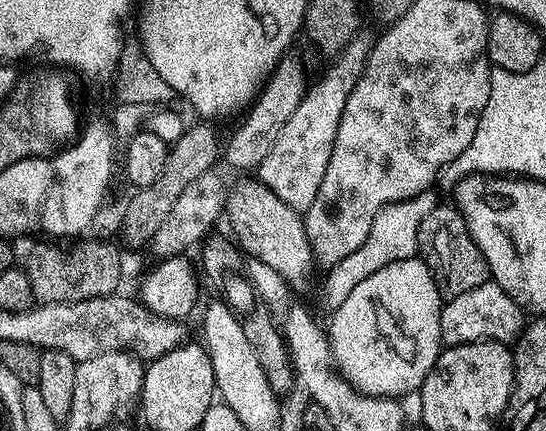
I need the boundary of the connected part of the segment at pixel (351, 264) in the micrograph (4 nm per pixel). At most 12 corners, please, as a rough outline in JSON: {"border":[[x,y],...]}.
{"border":[[433,189],[388,204],[368,240],[329,269],[327,311],[360,280],[418,254]]}

